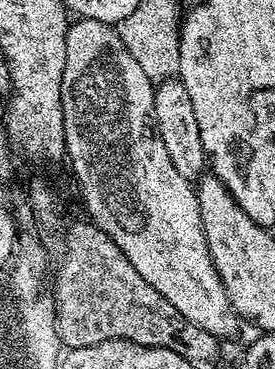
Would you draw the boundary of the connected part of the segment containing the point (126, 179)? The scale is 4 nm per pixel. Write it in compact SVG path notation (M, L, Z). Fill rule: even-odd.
M76 18L68 26L65 37L65 69L63 84L61 85L61 105L64 107L65 125L64 145L66 158L68 160L71 158L71 171L75 174L76 181L79 182L79 191L83 194L84 205L87 206L86 218L99 226L117 243L121 252L125 253L137 272L141 273L141 276L145 277L145 280L149 281L150 285L153 285L153 288L157 289L157 292L161 293L165 300L169 301L188 322L207 330L209 334L220 340L235 339L238 335L243 335L249 331L249 327L232 309L229 297L225 293L225 285L211 260L209 245L205 241L205 233L201 225L199 202L195 196L196 188L192 182L187 181L185 177L181 177L181 174L177 173L176 166L169 159L168 150L165 149L165 144L159 136L159 130L155 123L154 95L153 81L145 73L145 69L141 69L141 65L137 65L137 61L133 61L133 53L129 53L129 49L125 49L118 30L112 24Z

